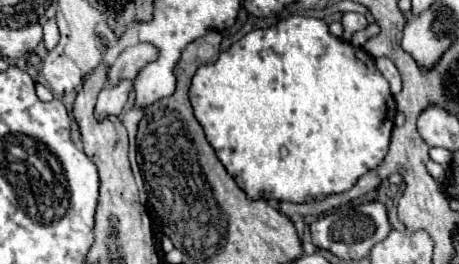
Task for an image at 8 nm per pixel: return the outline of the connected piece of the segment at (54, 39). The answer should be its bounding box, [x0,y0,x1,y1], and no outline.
[43,18,60,50]

